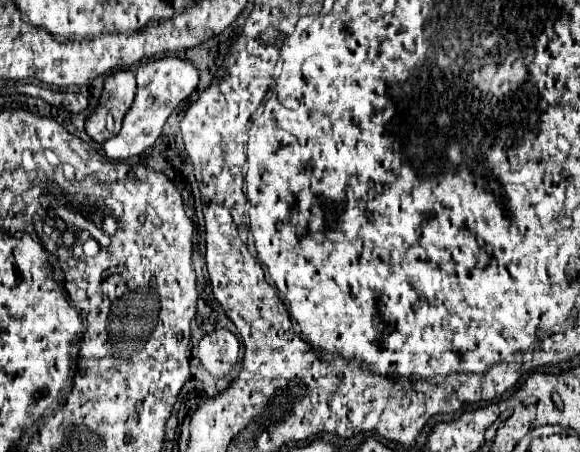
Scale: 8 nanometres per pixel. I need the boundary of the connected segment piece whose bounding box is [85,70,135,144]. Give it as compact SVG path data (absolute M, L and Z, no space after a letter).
M117 70L105 80L103 98L99 100L97 110L87 118L85 130L87 134L103 144L111 136L117 136L123 124L123 116L127 108L131 108L131 100L135 98L135 74L129 70Z

